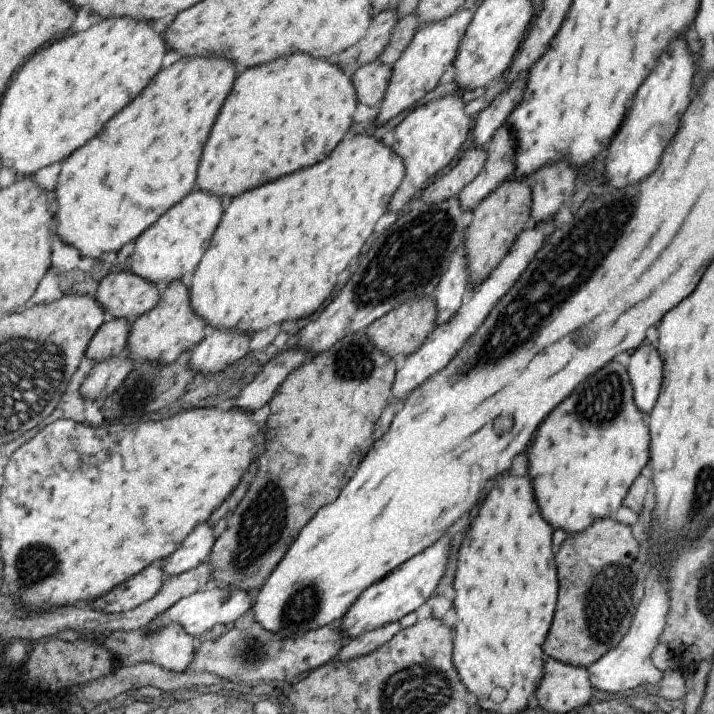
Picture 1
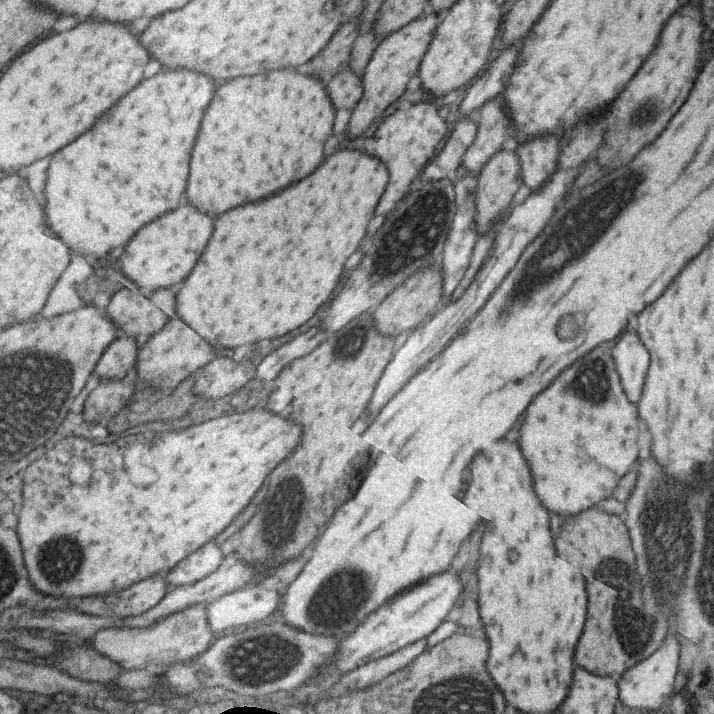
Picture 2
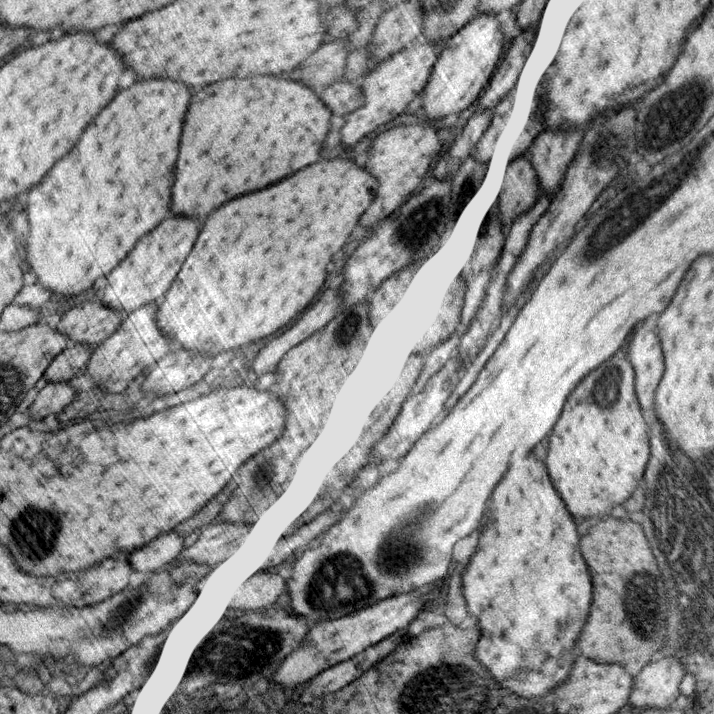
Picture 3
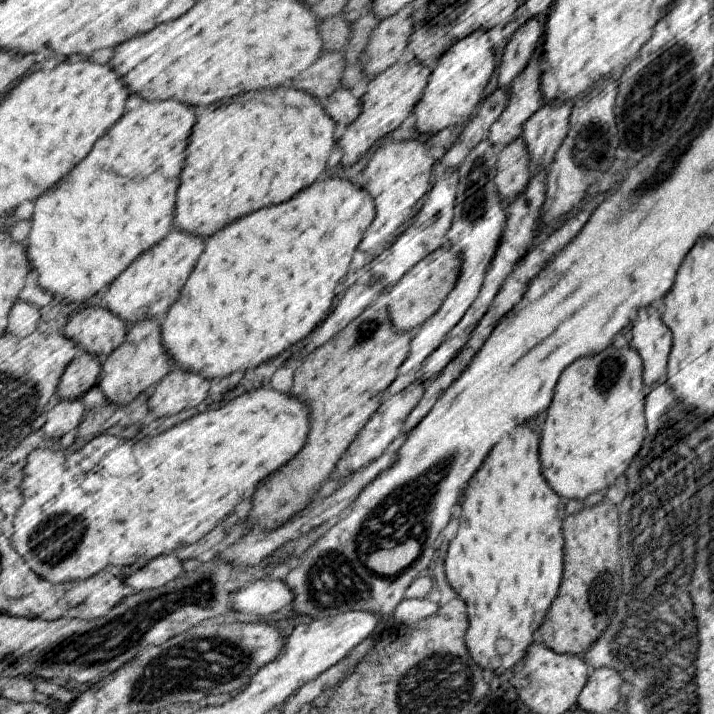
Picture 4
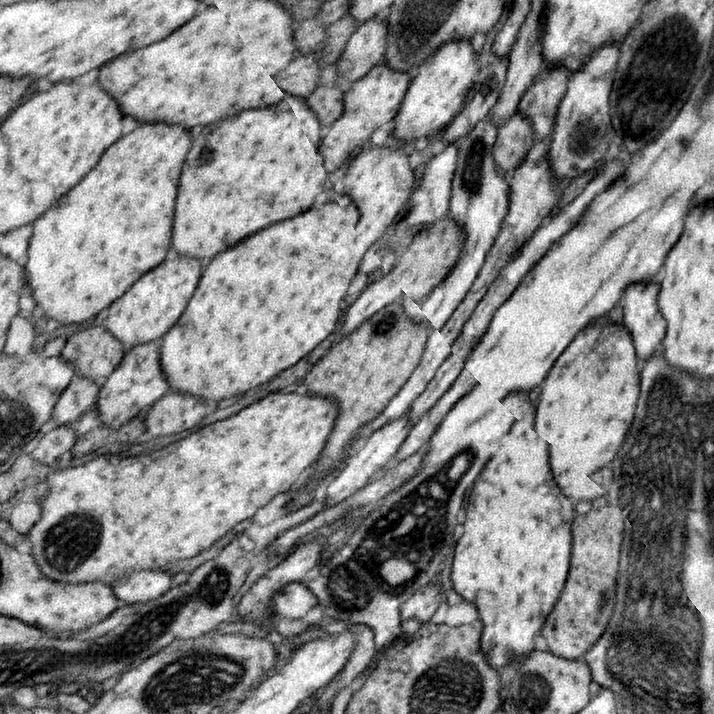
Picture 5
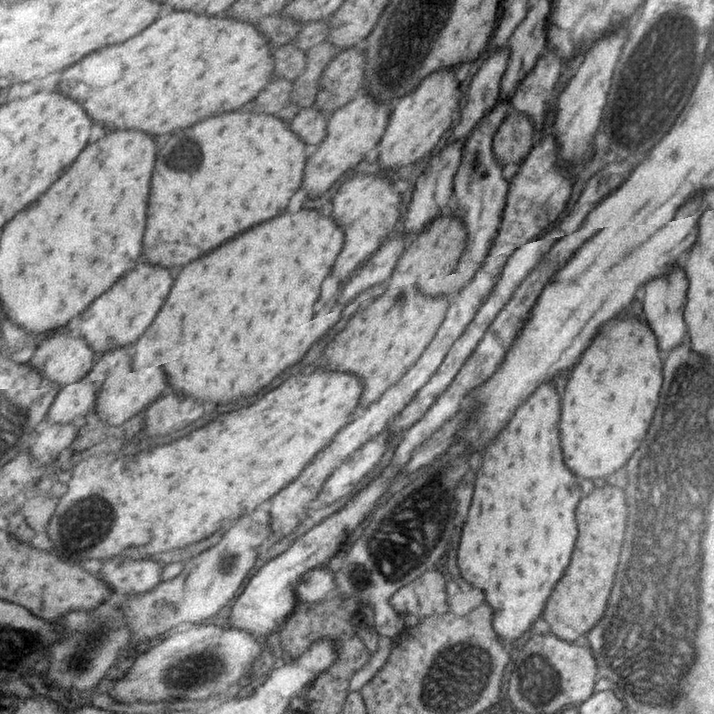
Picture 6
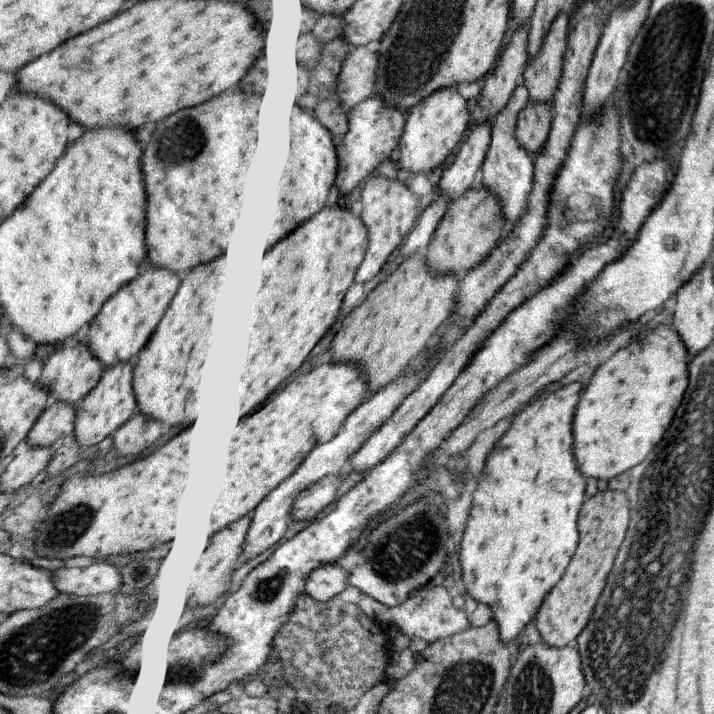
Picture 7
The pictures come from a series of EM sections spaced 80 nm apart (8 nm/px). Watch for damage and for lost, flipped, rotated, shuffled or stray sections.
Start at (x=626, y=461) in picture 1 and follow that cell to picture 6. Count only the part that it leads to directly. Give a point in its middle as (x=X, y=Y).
(x=608, y=404)

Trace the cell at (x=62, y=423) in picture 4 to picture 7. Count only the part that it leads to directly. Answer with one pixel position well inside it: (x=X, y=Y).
(x=22, y=471)

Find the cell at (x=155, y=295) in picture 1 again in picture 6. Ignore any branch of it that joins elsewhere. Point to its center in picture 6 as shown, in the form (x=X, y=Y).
(x=64, y=359)

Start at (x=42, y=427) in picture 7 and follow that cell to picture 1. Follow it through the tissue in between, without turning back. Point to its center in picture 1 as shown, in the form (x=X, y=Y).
(x=110, y=342)

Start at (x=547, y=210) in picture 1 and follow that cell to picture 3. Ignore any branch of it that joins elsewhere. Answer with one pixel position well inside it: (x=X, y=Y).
(x=552, y=149)

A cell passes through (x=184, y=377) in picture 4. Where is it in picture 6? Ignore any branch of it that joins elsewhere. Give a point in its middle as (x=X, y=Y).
(x=173, y=412)

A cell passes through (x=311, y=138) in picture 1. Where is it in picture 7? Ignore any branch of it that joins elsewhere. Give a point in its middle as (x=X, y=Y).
(x=214, y=174)

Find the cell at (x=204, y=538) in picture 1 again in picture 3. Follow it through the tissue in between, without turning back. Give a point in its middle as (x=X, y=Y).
(x=155, y=557)

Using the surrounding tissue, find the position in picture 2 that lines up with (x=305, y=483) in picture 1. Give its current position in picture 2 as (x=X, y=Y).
(x=320, y=485)

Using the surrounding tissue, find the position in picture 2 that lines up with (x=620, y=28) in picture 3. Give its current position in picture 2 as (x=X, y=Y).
(x=590, y=14)

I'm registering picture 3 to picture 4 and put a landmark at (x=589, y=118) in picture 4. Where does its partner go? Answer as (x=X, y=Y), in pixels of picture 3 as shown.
(x=608, y=122)

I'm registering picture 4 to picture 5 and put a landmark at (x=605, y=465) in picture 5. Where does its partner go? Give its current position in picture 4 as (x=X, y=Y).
(x=613, y=474)

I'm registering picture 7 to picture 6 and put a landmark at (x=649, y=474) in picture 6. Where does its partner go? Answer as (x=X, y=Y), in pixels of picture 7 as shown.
(x=658, y=482)

